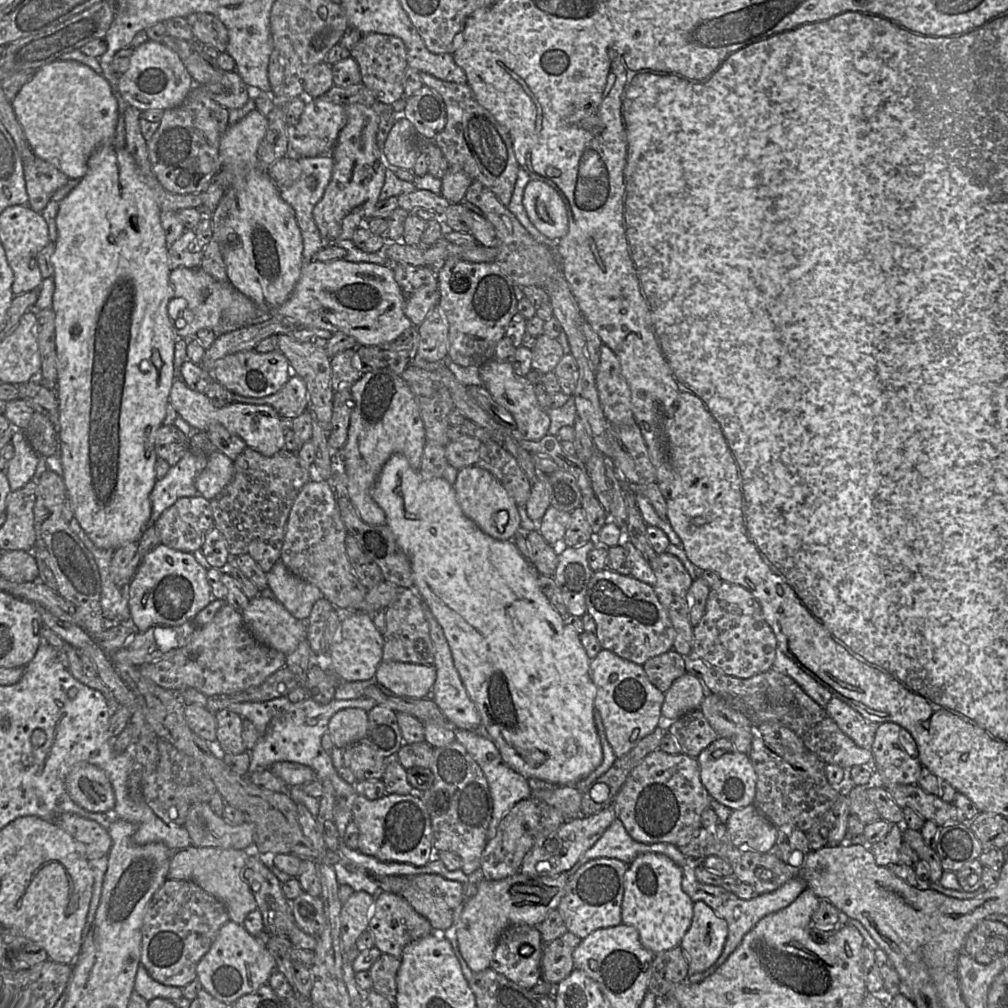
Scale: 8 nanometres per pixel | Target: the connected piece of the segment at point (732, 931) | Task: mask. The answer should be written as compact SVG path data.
M685 870L682 879L682 890L691 898L693 902L702 901L712 908L714 913L724 919L728 924L728 935L724 949L714 965L704 972L695 973L688 976L688 981L698 983L706 979L720 967L730 956L730 954L740 945L745 935L765 916L775 913L789 906L807 888L807 883L800 877L794 877L780 888L773 892L756 895L750 900L742 900L734 893L729 892L721 886L713 886L699 882L692 870Z

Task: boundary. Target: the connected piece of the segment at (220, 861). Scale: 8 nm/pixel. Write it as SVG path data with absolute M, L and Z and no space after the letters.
M189 846L172 851L167 878L192 880L207 893L221 901L235 923L243 924L246 916L257 909L254 895L244 877L244 867L250 853L243 849L223 849Z

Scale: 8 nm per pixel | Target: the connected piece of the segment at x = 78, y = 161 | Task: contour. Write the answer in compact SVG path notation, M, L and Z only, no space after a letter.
M53 61L35 71L11 102L34 155L53 164L69 179L81 179L91 154L101 145L110 145L116 133L118 103L109 82L90 67L77 61Z

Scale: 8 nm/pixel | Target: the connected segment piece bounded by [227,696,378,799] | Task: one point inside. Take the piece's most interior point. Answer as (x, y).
(288, 731)

